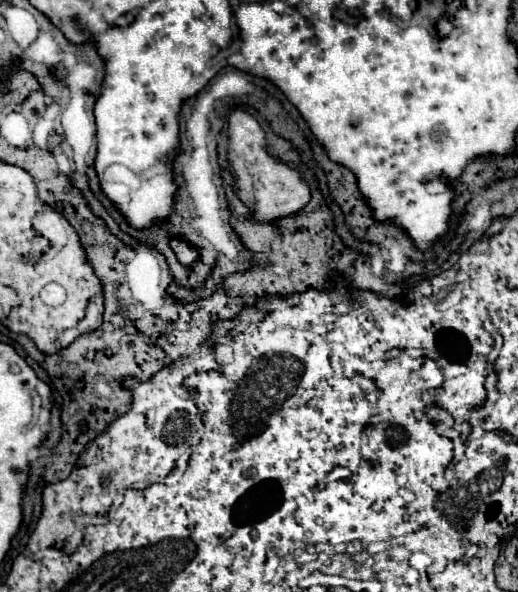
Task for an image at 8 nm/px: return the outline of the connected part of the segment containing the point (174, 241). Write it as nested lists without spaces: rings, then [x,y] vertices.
[[[172,236],[172,238],[168,240],[168,244],[170,244],[170,248],[174,250],[178,262],[180,262],[182,266],[186,266],[186,268],[190,268],[190,266],[200,258],[200,250],[198,250],[194,244],[190,244],[184,236]]]

